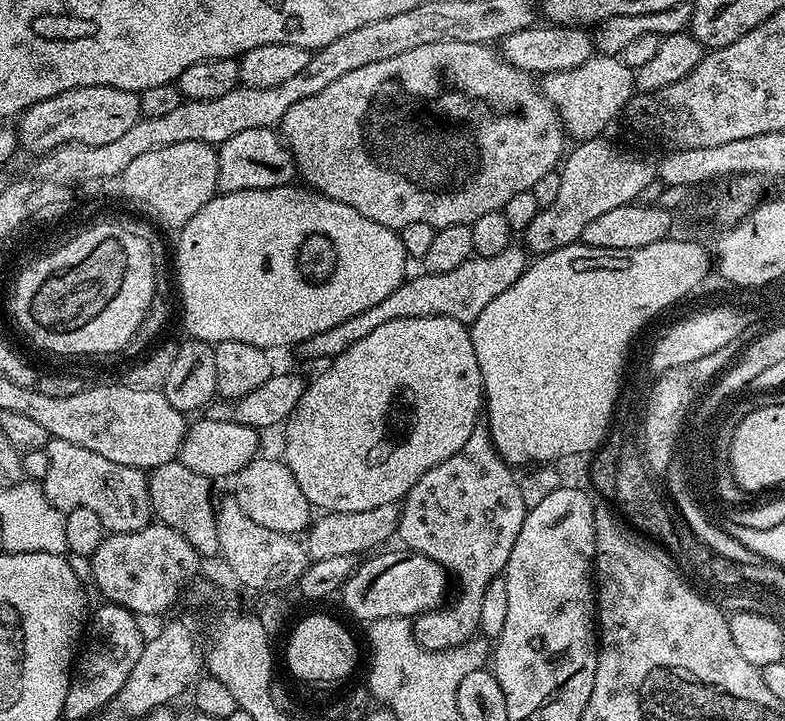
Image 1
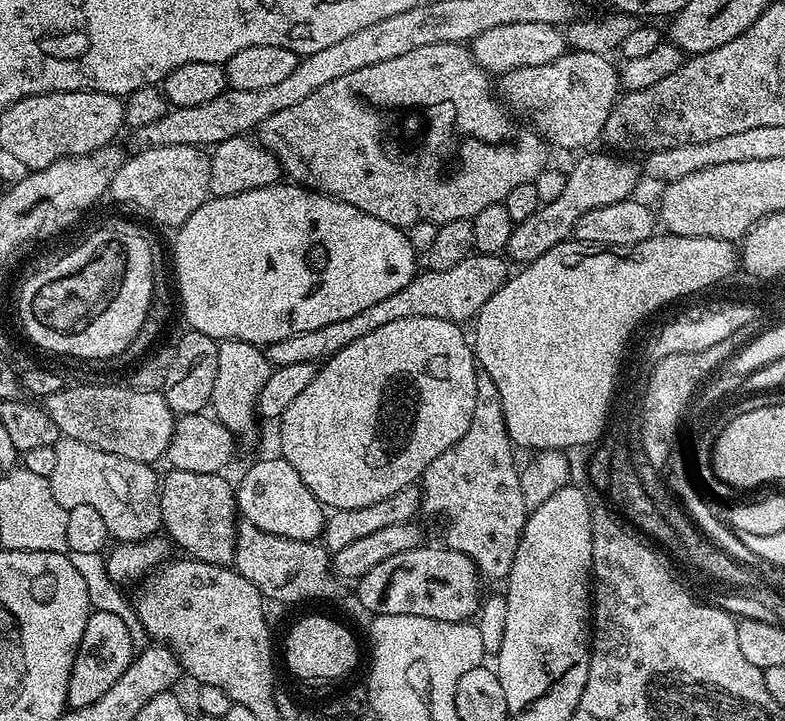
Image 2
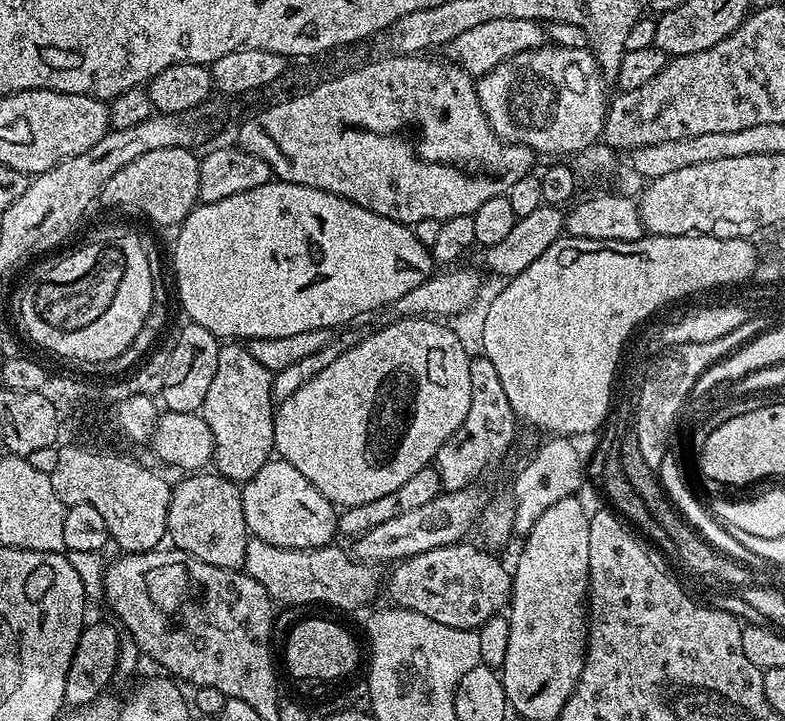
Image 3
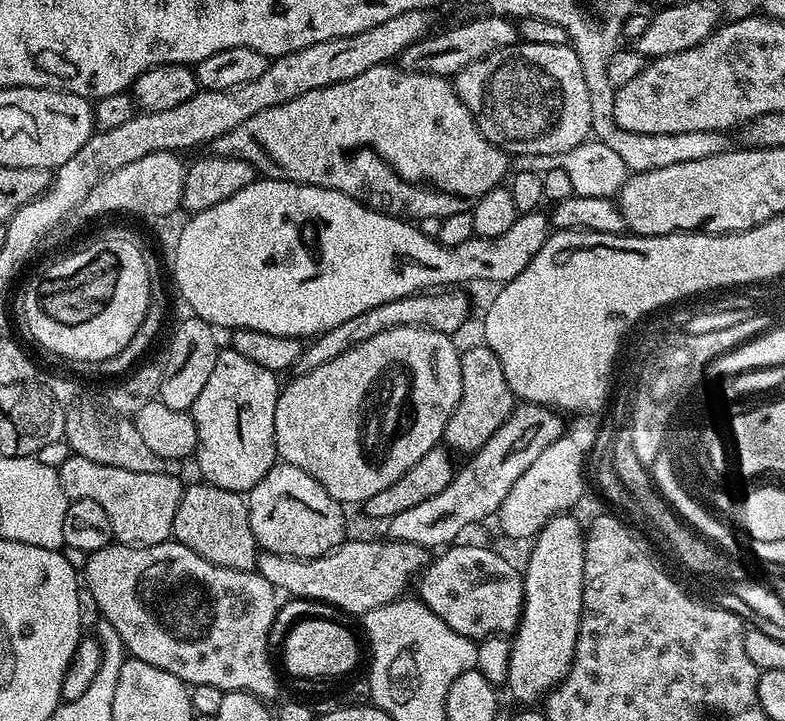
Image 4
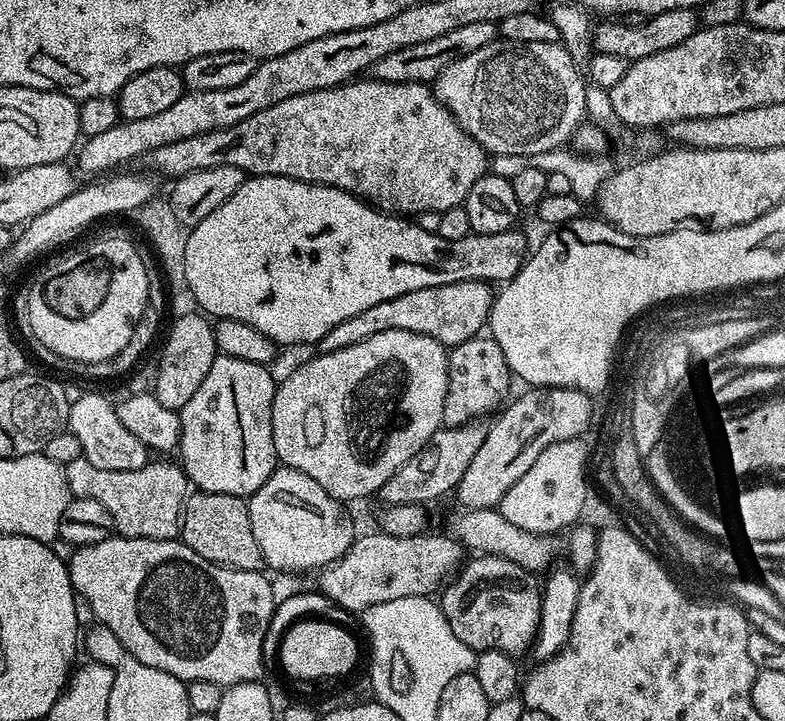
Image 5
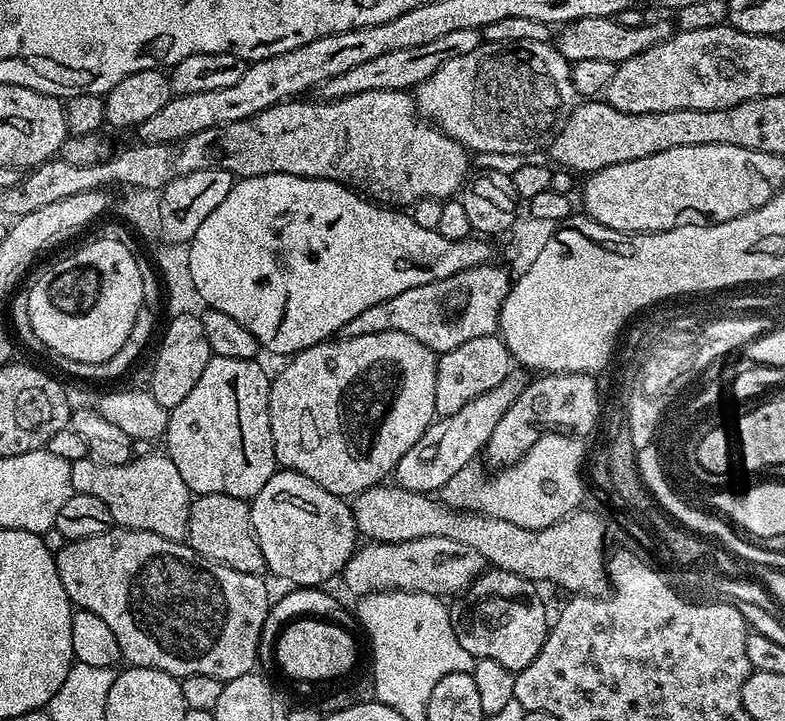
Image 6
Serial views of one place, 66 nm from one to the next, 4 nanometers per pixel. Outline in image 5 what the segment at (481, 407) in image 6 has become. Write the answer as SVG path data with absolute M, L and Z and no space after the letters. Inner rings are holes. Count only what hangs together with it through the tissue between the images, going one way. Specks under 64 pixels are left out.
M473 422L464 424L460 428L441 427L439 432L435 432L398 470L394 470L394 478L385 482L382 489L383 503L389 504L423 504L431 505L431 500L440 500L444 495L455 493L456 488L462 482L462 474L466 474L466 466L474 462L474 454L478 454L478 446L488 433L487 427L483 423Z

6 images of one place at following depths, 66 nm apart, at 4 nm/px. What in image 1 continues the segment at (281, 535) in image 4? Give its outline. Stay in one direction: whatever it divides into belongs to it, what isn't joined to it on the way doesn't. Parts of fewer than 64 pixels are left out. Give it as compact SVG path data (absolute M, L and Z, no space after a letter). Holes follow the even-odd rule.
M283 459L251 460L242 471L236 473L234 483L236 483L234 498L238 506L242 506L242 510L246 510L246 514L250 514L250 518L258 522L258 526L266 526L266 530L300 534L314 519L311 502L306 498L306 494L302 494L302 486L298 486L298 478L294 478L294 474Z

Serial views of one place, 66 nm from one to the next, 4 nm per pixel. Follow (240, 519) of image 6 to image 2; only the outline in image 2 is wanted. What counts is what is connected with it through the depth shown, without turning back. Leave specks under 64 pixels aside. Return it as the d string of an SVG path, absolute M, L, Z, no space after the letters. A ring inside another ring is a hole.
M172 470L165 478L164 485L159 485L160 522L167 539L173 545L181 548L185 557L201 560L207 564L232 564L234 546L236 545L236 529L238 527L238 509L236 506L236 489L233 481L227 480L227 475L190 474L190 470Z

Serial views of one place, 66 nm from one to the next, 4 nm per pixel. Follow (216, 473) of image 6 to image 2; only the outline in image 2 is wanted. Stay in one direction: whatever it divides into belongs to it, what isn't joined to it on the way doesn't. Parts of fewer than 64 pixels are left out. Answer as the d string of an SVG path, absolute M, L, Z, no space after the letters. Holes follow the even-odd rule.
M222 340L219 346L218 378L214 378L211 411L232 431L233 436L252 436L258 425L256 403L270 371L267 355L257 345L241 340Z

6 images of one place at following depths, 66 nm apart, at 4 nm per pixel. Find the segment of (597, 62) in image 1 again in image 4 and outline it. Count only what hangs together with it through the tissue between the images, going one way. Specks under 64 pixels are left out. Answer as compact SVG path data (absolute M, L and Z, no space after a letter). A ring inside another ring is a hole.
M517 42L502 50L494 50L494 54L456 73L454 87L458 98L475 118L480 133L509 157L550 154L560 158L563 152L572 152L580 143L583 145L592 131L590 93L586 91L586 78L582 78L582 62L568 44L538 46Z

